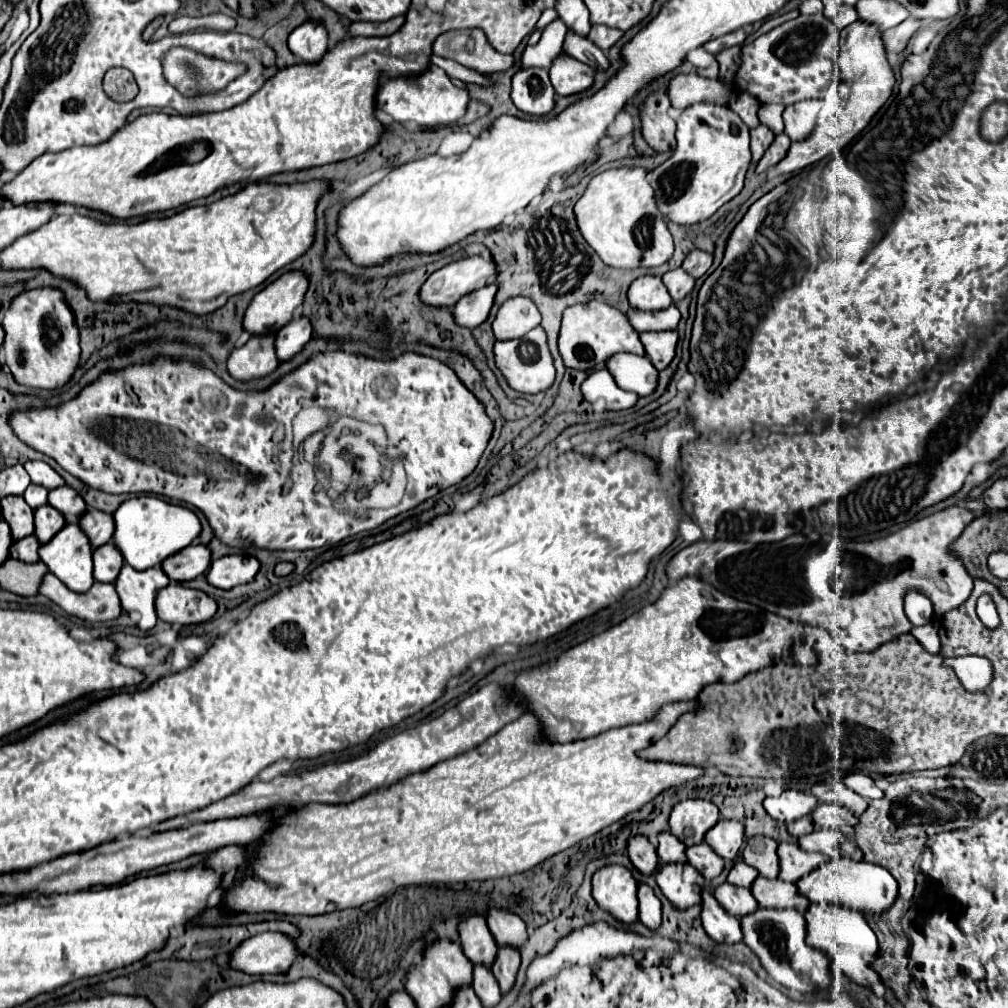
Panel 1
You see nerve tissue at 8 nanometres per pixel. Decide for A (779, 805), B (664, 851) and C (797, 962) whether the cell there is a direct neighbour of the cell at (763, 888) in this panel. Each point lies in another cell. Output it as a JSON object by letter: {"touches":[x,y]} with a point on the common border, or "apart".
{"A":"apart","B":"apart","C":{"touches":[782,908]}}

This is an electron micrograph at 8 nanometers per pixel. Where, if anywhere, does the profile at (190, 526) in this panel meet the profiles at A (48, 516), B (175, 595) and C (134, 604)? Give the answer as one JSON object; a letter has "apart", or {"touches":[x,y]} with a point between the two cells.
{"A":"apart","B":"apart","C":{"touches":[140,570]}}

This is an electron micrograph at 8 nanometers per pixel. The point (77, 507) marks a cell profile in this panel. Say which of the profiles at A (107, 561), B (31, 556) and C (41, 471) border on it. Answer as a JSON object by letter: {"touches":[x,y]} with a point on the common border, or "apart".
{"A":"apart","B":"apart","C":{"touches":[56,487]}}

